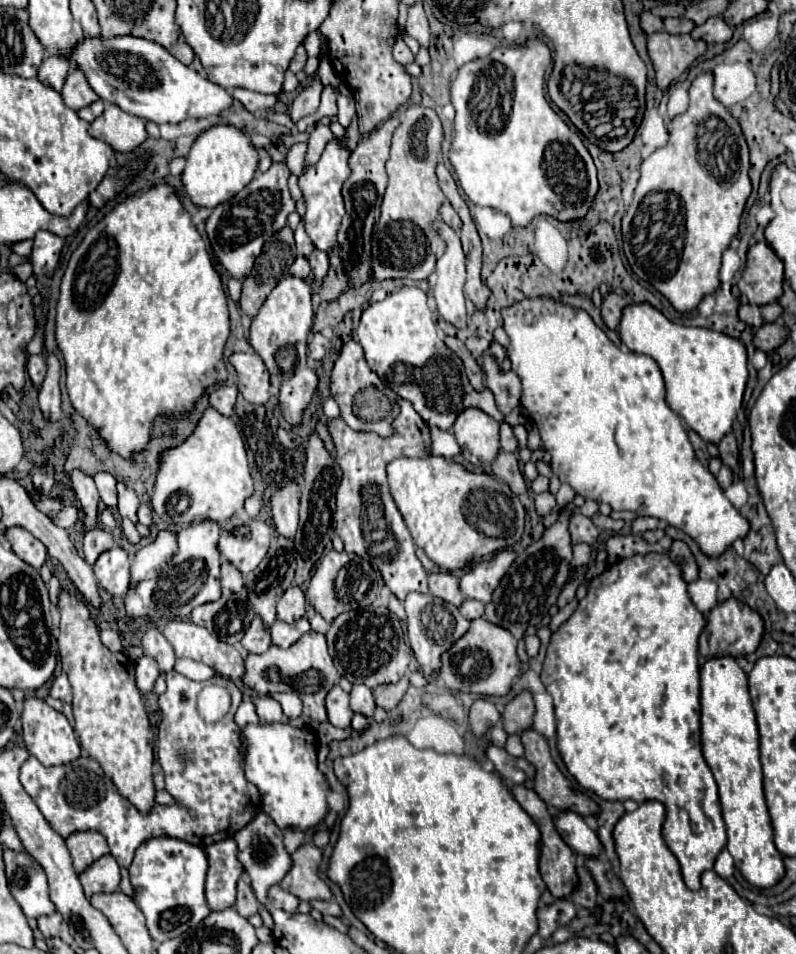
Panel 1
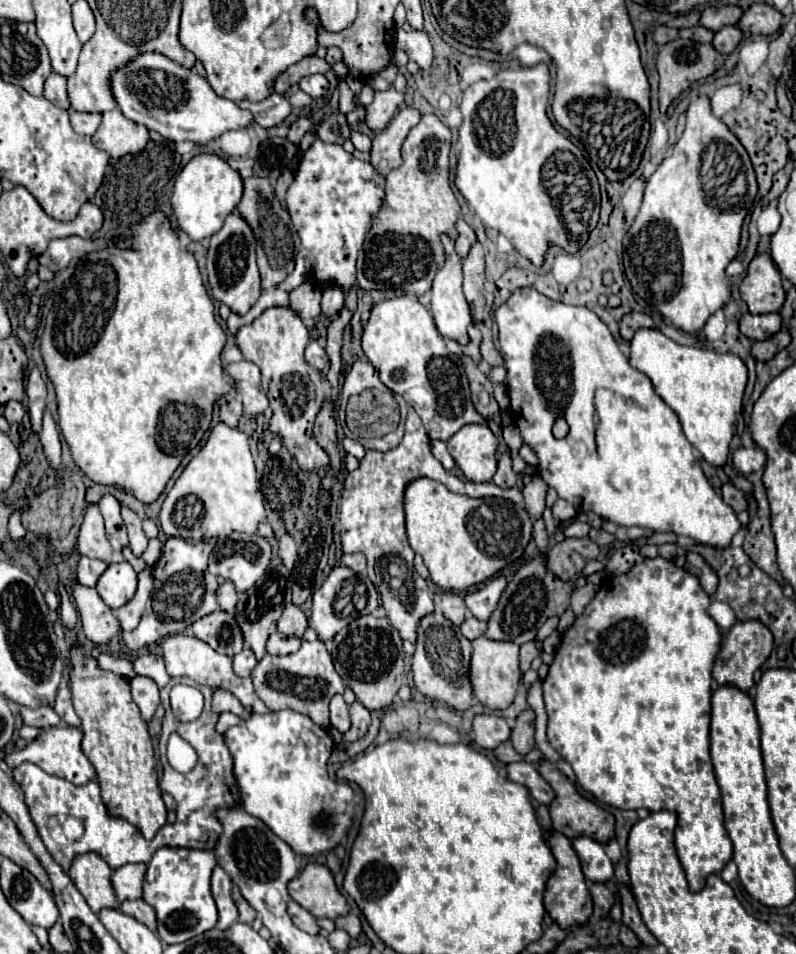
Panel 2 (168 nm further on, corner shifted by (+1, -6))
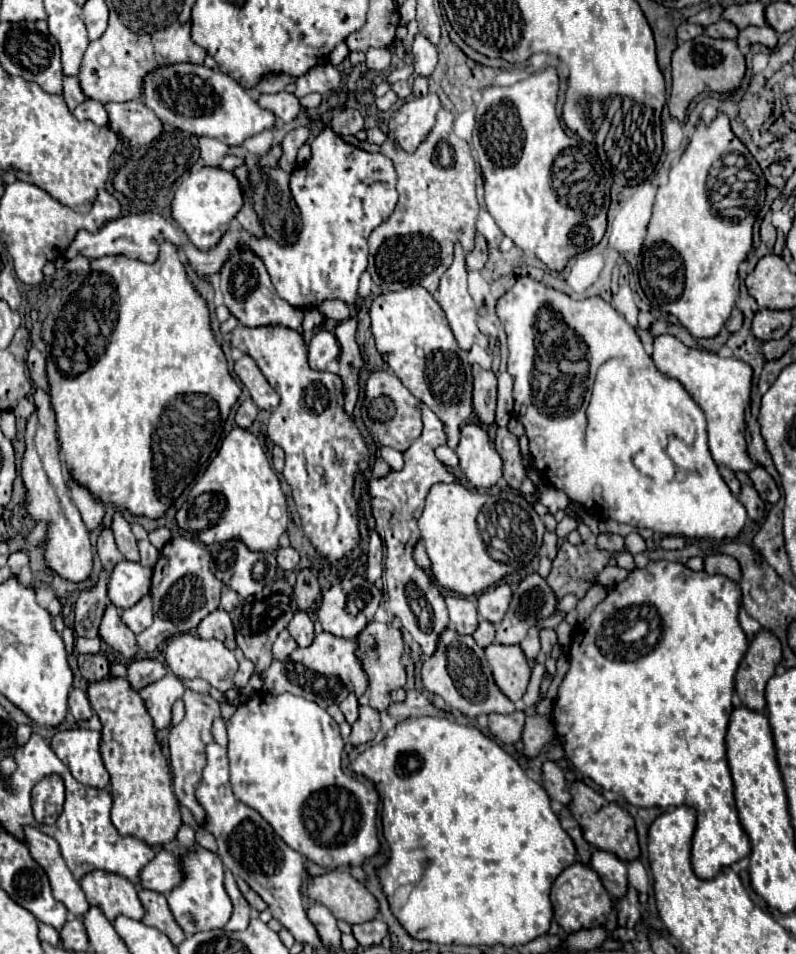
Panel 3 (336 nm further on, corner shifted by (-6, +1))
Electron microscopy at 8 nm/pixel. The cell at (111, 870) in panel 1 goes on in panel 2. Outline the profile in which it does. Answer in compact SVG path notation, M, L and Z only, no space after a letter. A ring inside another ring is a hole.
M124 865L112 873L112 885L118 901L140 899L142 897L142 881L146 875L146 865Z

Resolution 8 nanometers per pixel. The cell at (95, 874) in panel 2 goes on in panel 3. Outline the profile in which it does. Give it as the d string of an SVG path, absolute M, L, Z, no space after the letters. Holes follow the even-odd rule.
M91 870L81 878L81 888L89 904L101 906L111 922L119 914L137 920L141 920L145 914L133 882L119 874L111 874L105 870Z

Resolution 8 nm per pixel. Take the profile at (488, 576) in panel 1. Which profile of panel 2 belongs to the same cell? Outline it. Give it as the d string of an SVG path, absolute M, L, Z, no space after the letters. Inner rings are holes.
M494 577L490 581L486 581L482 589L478 589L476 593L468 593L464 597L466 607L480 621L488 621L490 615L492 615L492 611L498 605L498 599L500 599L504 587L506 587L506 579L504 577Z

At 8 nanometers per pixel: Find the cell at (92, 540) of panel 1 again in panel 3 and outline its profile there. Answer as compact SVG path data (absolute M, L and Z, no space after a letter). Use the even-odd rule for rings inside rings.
M101 570L99 580L95 586L81 590L77 602L75 602L75 634L77 636L87 636L95 638L97 636L97 626L101 622L103 610L107 606L107 574Z

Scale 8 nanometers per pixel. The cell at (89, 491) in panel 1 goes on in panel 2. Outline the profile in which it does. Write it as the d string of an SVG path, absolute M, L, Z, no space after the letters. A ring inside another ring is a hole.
M90 505L86 511L84 523L78 535L78 549L80 549L80 555L100 559L104 563L110 563L112 559L112 549L104 531L104 521L98 505Z

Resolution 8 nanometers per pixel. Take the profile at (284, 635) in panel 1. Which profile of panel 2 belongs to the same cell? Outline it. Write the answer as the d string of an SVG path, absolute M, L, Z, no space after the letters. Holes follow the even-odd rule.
M272 633L266 643L266 651L270 655L290 655L290 653L296 653L298 649L300 649L298 637L284 637L280 633Z

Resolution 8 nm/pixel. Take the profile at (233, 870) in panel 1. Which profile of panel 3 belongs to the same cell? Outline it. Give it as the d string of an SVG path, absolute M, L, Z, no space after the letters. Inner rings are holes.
M225 870L225 890L233 902L233 914L231 914L229 922L225 924L225 930L245 930L245 926L249 924L249 918L251 918L251 908L249 908L247 900L243 898L243 894L239 892L235 878L229 870Z

